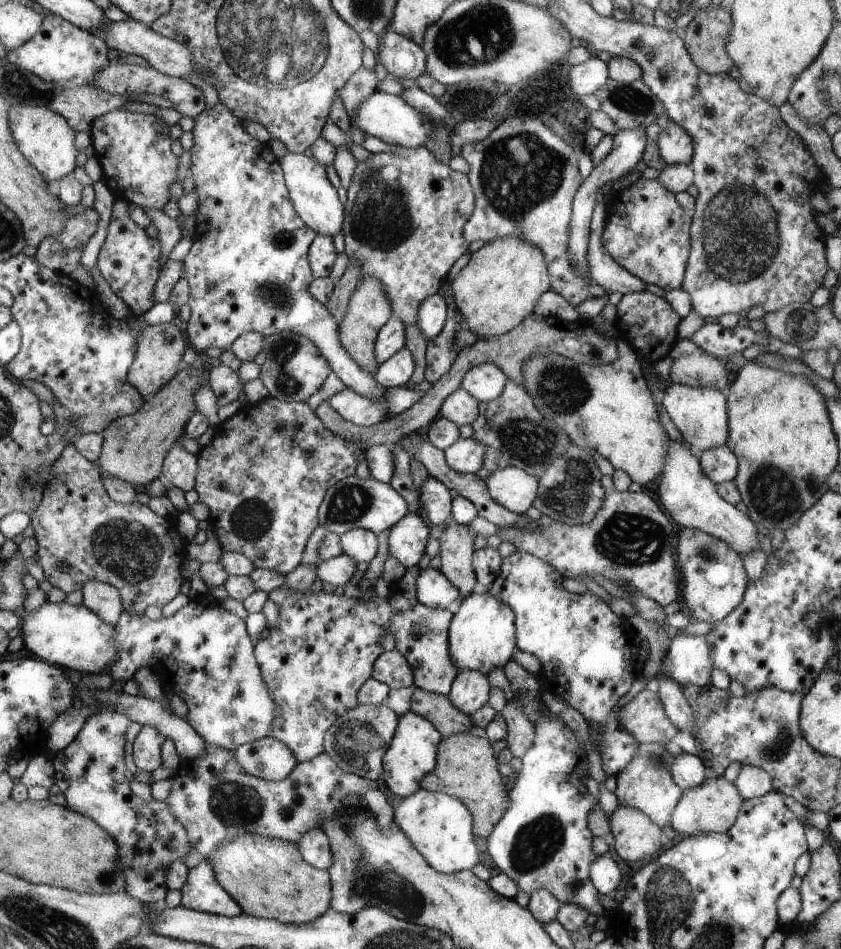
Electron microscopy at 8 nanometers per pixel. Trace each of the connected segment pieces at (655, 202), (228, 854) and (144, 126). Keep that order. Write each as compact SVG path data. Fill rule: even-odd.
M641 176L617 196L611 198L611 208L605 218L605 228L600 232L605 252L616 260L622 269L630 272L645 284L654 284L670 293L684 285L685 270L688 268L689 254L692 252L692 240L689 231L692 212L684 210L676 202L672 191L668 191L658 179L646 179Z
M242 833L235 842L219 851L214 859L208 860L214 866L218 882L240 904L246 915L258 919L275 919L286 925L298 926L316 921L331 908L332 876L327 870L318 869L306 862L296 843Z
M124 107L101 115L91 123L91 146L102 167L101 181L116 199L160 212L169 205L170 186L177 182L180 165L179 155L174 155L170 148L171 126L158 115L128 112Z

